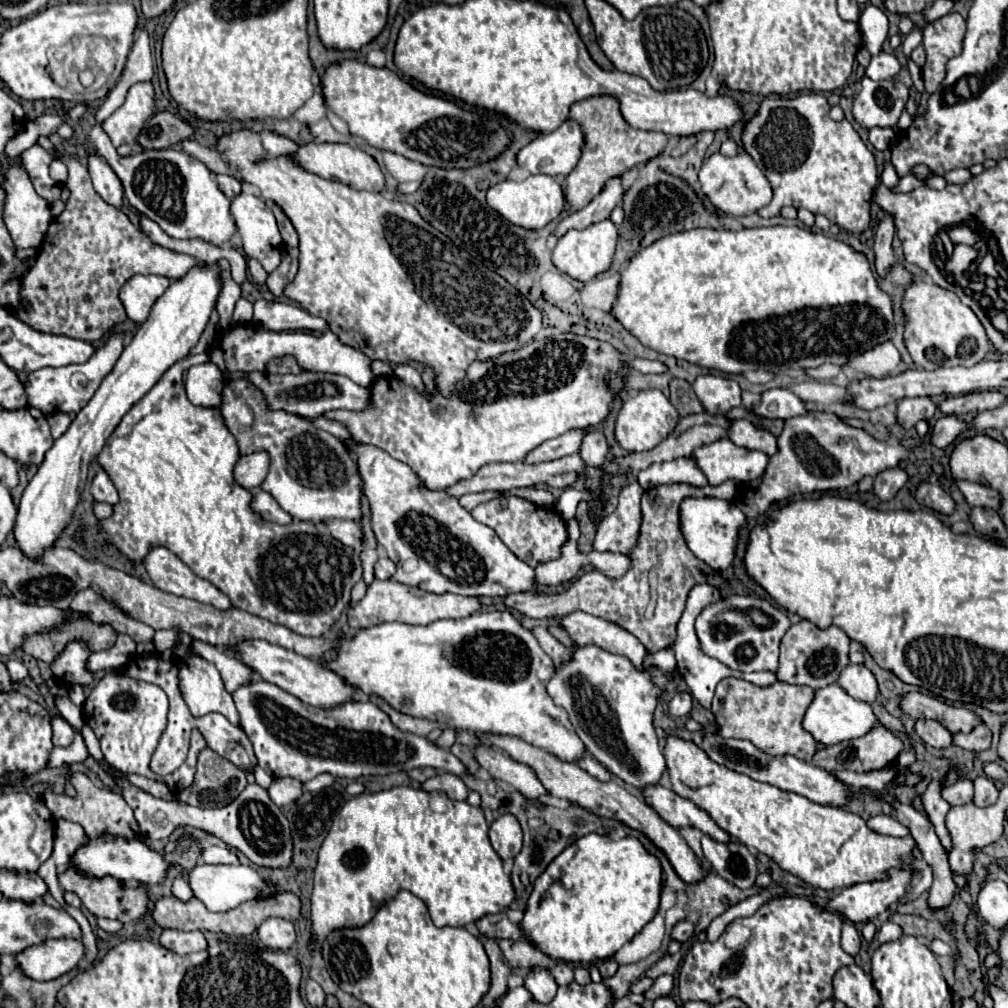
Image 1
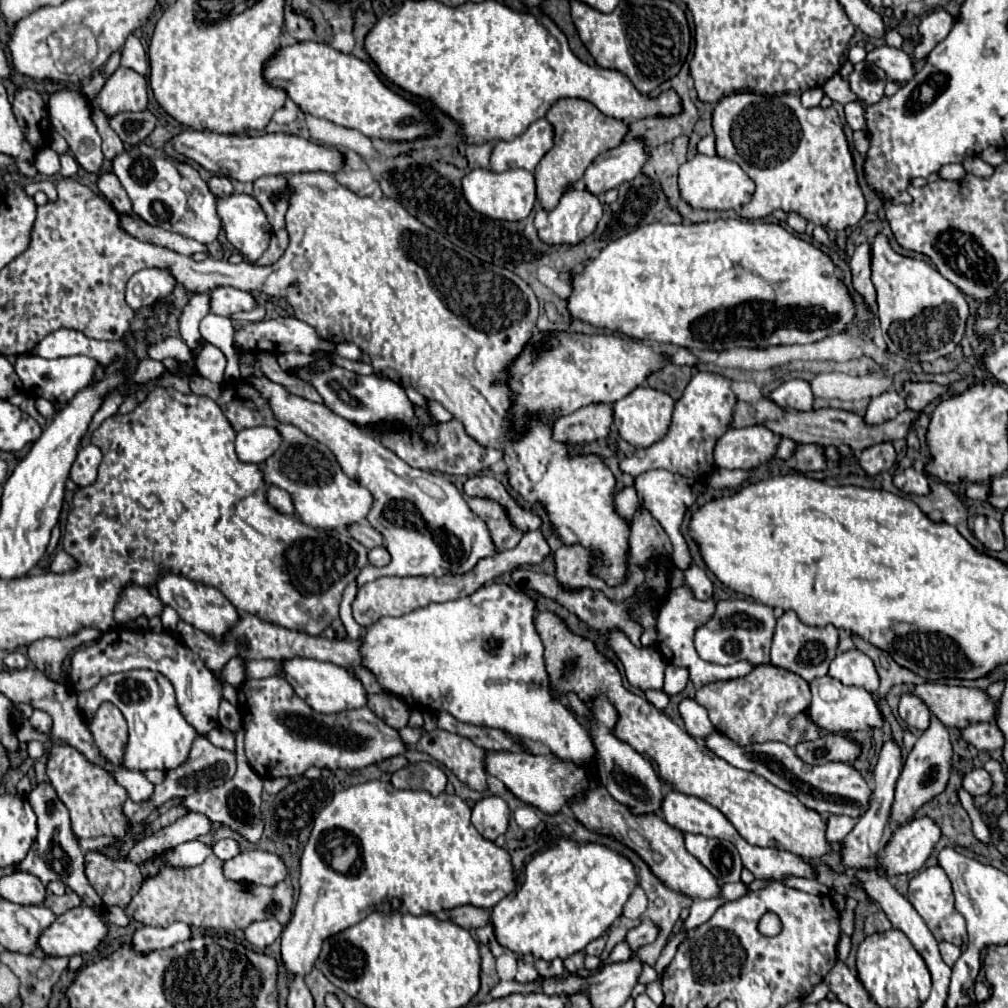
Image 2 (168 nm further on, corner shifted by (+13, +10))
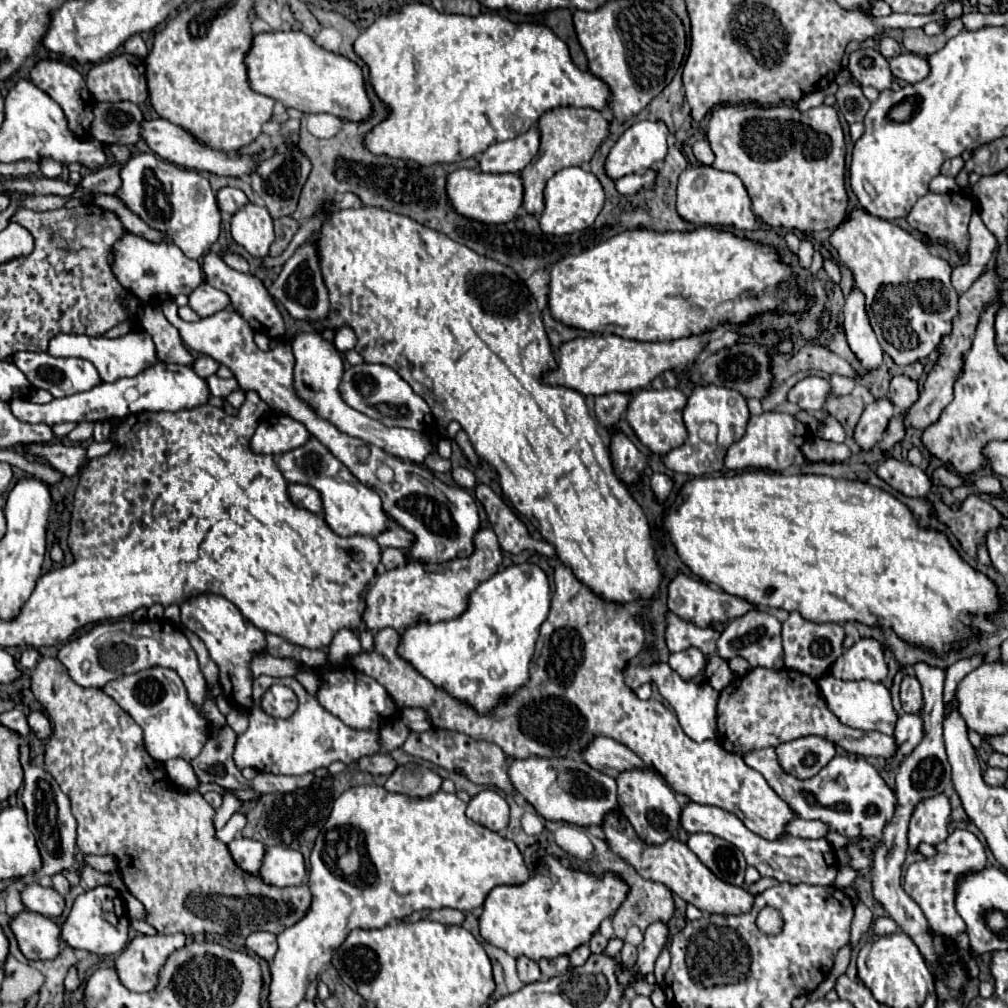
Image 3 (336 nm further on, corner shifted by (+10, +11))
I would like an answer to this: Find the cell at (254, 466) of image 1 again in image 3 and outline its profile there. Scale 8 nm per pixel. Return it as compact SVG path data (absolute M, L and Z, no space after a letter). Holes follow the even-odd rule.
M276 415L270 421L262 421L250 439L250 449L258 455L280 455L308 441L306 427L290 417Z

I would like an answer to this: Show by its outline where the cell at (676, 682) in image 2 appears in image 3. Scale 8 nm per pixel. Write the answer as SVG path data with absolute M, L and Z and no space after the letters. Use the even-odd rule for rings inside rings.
M686 649L682 653L672 653L670 655L670 667L684 679L690 681L698 671L704 669L706 659L702 657L702 653L698 653L698 649Z

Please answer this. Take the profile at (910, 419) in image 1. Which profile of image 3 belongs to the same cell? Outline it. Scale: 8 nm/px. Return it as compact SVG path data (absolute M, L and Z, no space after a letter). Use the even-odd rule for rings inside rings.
M876 399L868 405L854 429L854 439L862 449L872 449L886 431L890 419L894 417L894 405L888 399Z

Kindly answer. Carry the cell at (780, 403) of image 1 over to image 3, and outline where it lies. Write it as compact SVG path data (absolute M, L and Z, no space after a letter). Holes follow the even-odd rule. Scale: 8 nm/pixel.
M806 377L802 381L798 381L790 391L788 391L788 401L794 403L796 407L808 411L808 413L816 413L824 407L824 401L830 393L830 383L828 379L822 377Z

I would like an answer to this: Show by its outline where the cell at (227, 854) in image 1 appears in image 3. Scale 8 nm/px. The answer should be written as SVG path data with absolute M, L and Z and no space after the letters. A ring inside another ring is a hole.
M236 837L228 843L228 851L242 871L252 873L252 875L258 873L260 863L262 863L262 855L264 855L264 845L260 841Z

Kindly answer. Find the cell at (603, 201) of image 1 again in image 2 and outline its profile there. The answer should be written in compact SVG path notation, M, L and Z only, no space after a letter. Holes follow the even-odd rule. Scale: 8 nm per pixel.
M643 138L621 142L619 146L603 152L591 162L579 186L599 196L601 192L607 192L623 182L633 180L641 172L645 162L647 146Z

